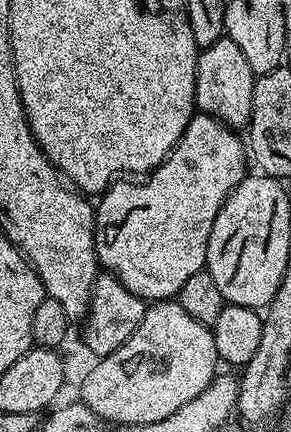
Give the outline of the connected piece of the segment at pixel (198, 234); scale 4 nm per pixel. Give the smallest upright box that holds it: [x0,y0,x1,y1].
[93,112,247,303]

